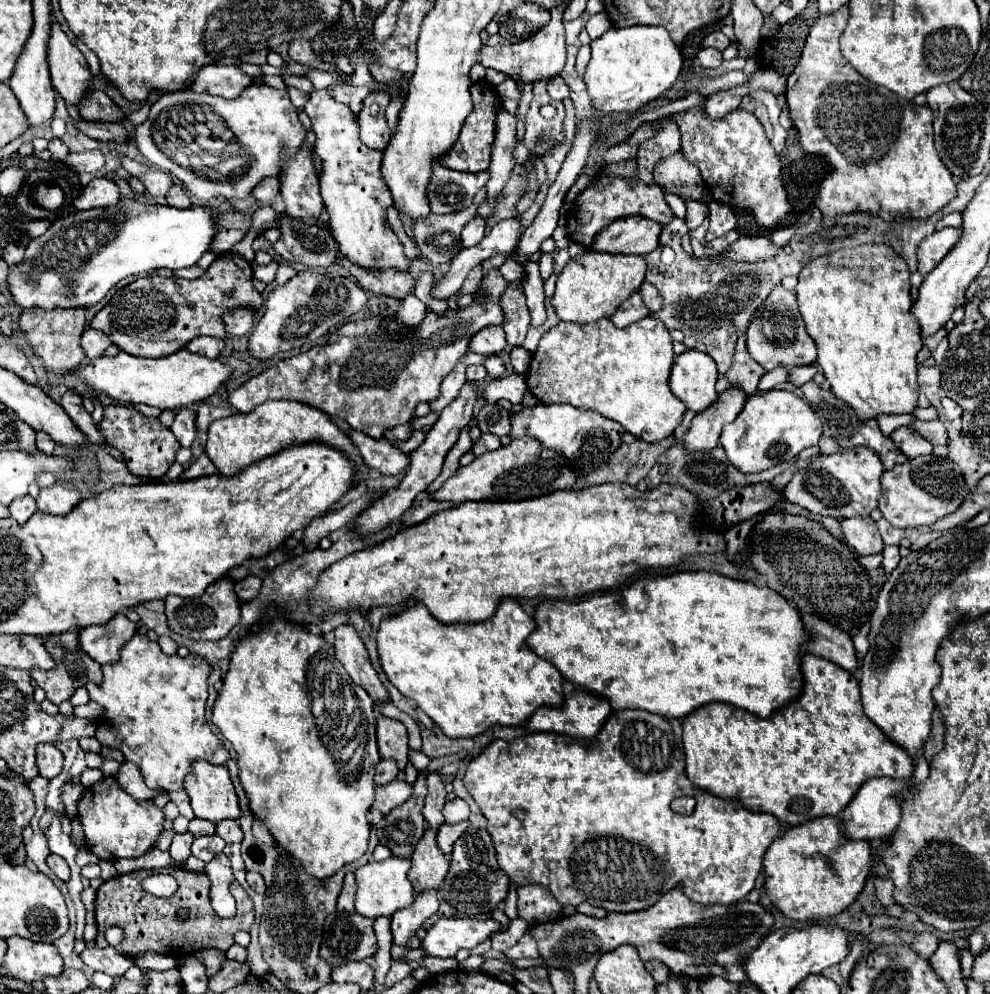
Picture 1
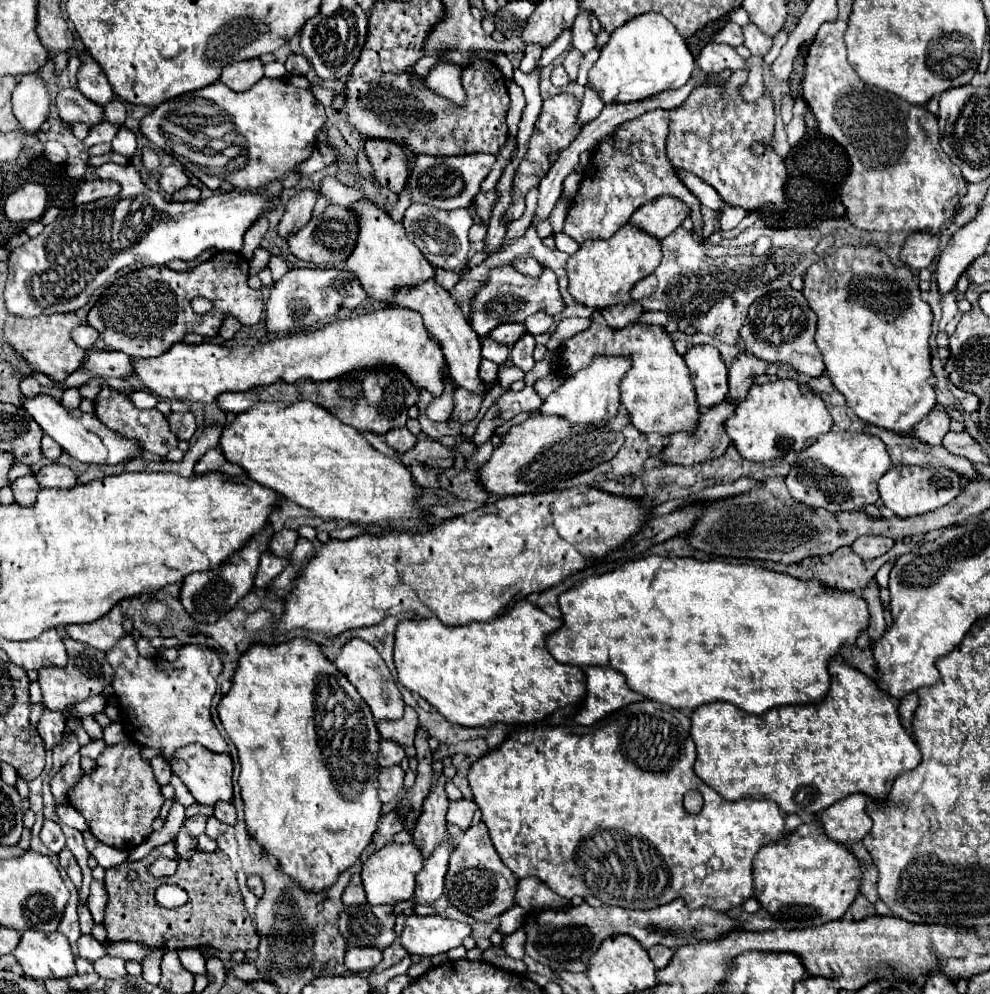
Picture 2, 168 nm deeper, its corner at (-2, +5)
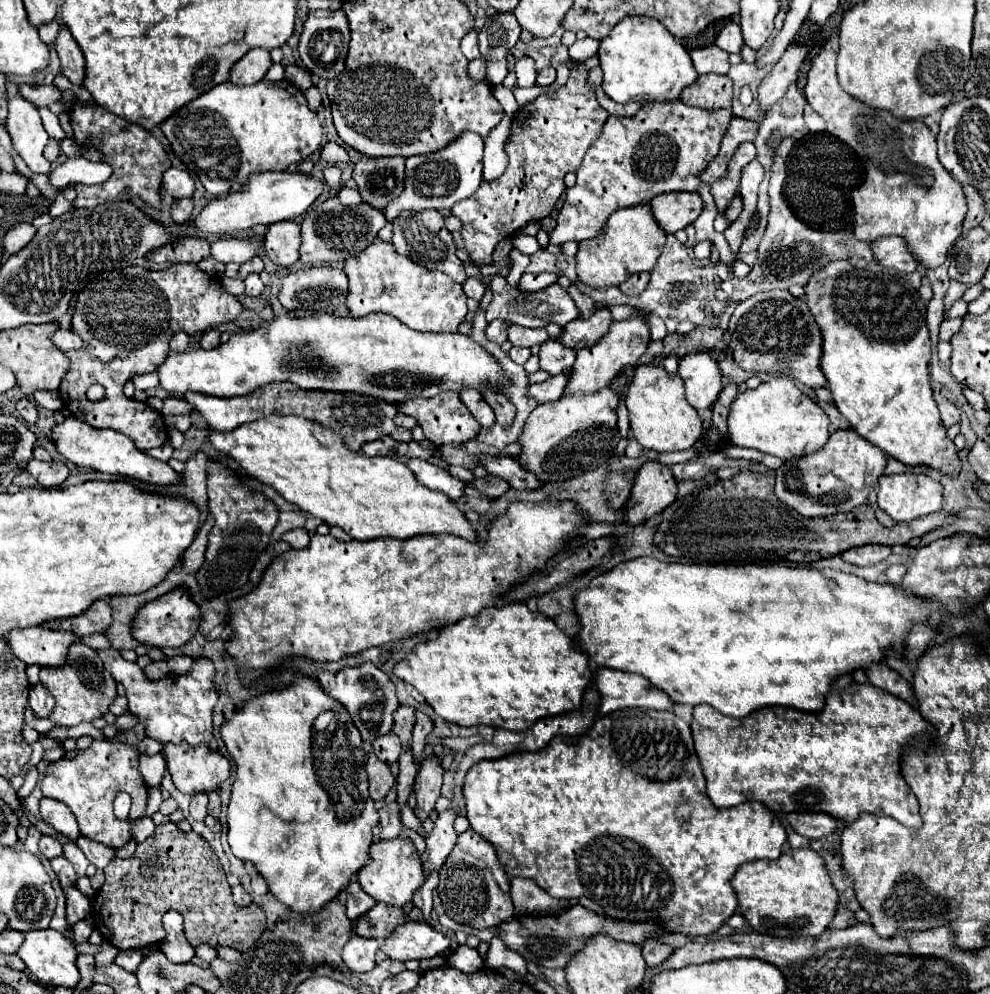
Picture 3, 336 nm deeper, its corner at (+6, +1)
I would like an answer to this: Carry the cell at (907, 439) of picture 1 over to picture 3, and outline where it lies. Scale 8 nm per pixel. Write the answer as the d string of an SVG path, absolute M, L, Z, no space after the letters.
M935 392L935 400L939 404L939 412L941 412L941 418L943 418L943 424L949 428L953 424L957 424L961 420L961 410L949 402L941 392Z

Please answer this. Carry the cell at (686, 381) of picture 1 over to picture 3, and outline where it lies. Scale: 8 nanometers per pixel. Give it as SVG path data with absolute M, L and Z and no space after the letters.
M689 352L679 360L685 398L695 410L707 410L723 390L723 374L709 352Z

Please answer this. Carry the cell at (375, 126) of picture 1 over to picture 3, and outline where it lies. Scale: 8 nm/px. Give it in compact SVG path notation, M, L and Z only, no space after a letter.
M363 156L353 166L353 180L363 202L385 210L385 206L399 198L405 180L405 158L369 158Z

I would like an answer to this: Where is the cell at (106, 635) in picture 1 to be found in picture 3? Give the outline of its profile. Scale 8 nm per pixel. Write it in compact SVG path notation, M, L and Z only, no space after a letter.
M95 600L91 608L87 608L87 612L83 612L81 616L73 616L73 620L49 620L49 624L43 626L55 630L71 630L77 636L89 636L103 634L109 624L111 624L109 604L105 600Z

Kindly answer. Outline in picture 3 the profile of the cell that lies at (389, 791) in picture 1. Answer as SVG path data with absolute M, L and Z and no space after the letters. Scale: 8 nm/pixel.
M371 750L367 752L367 764L365 764L367 776L369 776L369 794L375 802L383 800L385 794L395 786L395 776L391 774L389 766L381 762Z

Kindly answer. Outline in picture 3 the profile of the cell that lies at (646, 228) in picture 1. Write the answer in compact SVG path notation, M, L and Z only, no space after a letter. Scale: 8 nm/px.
M667 192L651 200L653 214L665 232L677 232L703 212L705 204L699 192Z

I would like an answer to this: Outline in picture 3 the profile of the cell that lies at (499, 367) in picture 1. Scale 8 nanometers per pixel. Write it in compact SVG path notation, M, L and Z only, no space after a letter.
M493 320L489 326L487 326L487 338L497 342L497 344L503 344L507 342L507 328L511 326L511 322L505 322L505 320Z

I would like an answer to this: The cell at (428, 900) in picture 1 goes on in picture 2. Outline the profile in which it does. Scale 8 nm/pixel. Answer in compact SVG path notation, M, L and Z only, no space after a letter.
M441 842L431 854L431 858L425 860L423 870L417 874L417 886L411 898L415 904L433 904L441 896L449 856L451 856L451 844Z

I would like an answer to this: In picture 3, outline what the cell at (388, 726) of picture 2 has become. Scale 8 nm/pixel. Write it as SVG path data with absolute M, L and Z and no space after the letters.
M399 706L395 710L395 724L393 732L401 738L403 750L411 748L411 730L415 726L415 710L411 706Z

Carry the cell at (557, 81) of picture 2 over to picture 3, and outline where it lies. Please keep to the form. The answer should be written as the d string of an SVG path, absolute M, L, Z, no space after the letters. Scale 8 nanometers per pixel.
M545 66L543 70L537 72L537 86L549 86L555 82L555 68L553 66Z

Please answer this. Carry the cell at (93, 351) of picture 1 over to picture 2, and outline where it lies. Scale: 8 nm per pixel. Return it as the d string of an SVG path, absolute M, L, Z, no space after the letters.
M89 324L77 326L77 328L73 330L73 340L75 340L75 344L81 346L83 350L91 350L91 348L95 346L97 338L99 338L99 332L97 332L95 328L91 328Z

